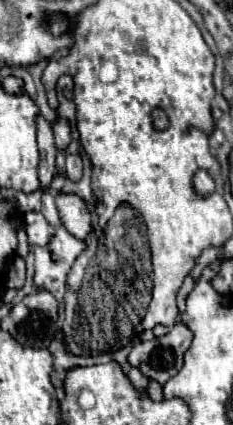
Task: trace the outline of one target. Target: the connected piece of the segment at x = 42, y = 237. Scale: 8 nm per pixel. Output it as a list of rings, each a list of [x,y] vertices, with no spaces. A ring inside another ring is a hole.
[[[35,211],[25,213],[23,223],[25,223],[25,231],[27,231],[31,247],[49,243],[51,235],[53,235],[53,229],[51,229],[51,225],[45,221],[45,217],[41,213],[35,213]]]

